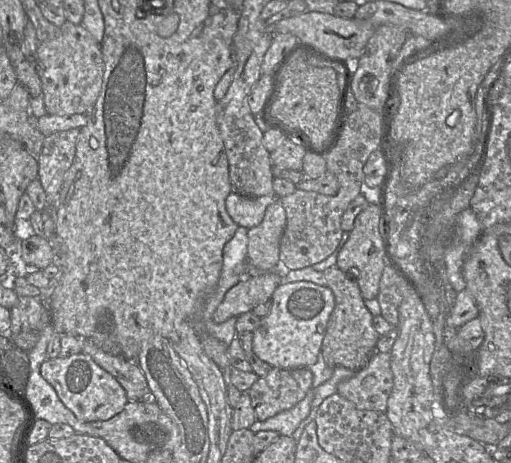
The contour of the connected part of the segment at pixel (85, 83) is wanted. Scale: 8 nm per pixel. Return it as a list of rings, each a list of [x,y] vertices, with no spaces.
[[[66,20],[60,27],[60,35],[40,42],[36,50],[36,70],[47,113],[63,116],[90,111],[102,87],[104,68],[100,44],[81,24]]]

